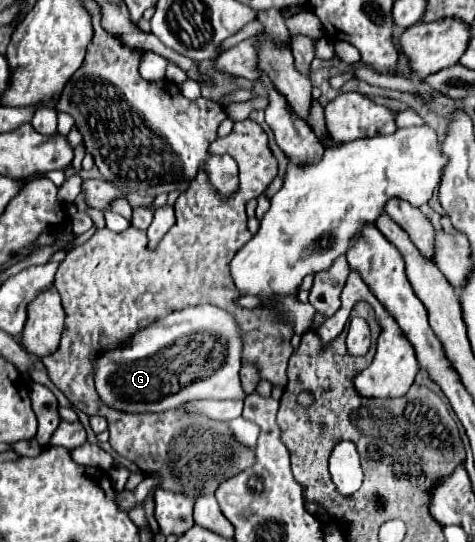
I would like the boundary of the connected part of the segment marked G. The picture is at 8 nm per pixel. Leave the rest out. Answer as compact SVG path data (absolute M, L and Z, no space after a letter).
M202 304L172 312L154 322L152 326L140 330L126 346L100 354L94 360L96 390L108 406L124 412L166 412L170 408L180 406L182 402L206 398L218 400L240 398L244 401L247 394L241 387L240 364L242 364L242 332L236 326L234 316L230 316L226 310L218 306Z

